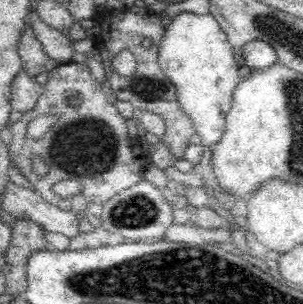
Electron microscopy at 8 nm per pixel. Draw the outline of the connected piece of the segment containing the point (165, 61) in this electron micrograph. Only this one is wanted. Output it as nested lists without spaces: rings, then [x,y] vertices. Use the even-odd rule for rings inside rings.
[[[183,11],[177,14],[165,27],[159,44],[158,63],[174,84],[178,101],[205,147],[212,148],[218,144],[226,132],[225,117],[231,109],[235,87],[241,82],[238,74],[240,67],[236,65],[234,55],[235,50],[227,40],[227,34],[211,13]]]

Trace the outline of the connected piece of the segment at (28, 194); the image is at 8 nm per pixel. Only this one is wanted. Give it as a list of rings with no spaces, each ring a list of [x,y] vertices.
[[[14,183],[8,185],[1,209],[10,212],[16,219],[22,216],[31,218],[34,223],[39,222],[43,228],[63,234],[70,240],[80,235],[78,229],[80,221],[76,219],[75,214],[51,206],[39,193],[20,188]]]

